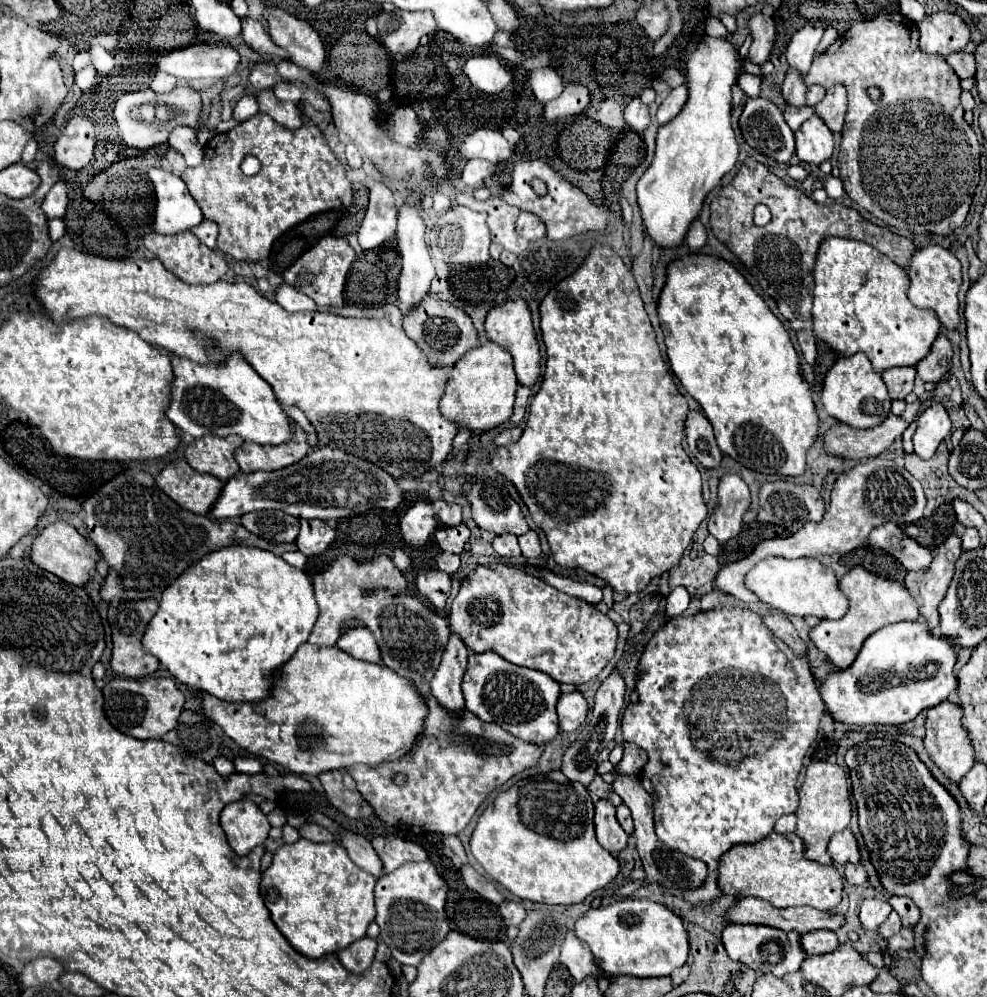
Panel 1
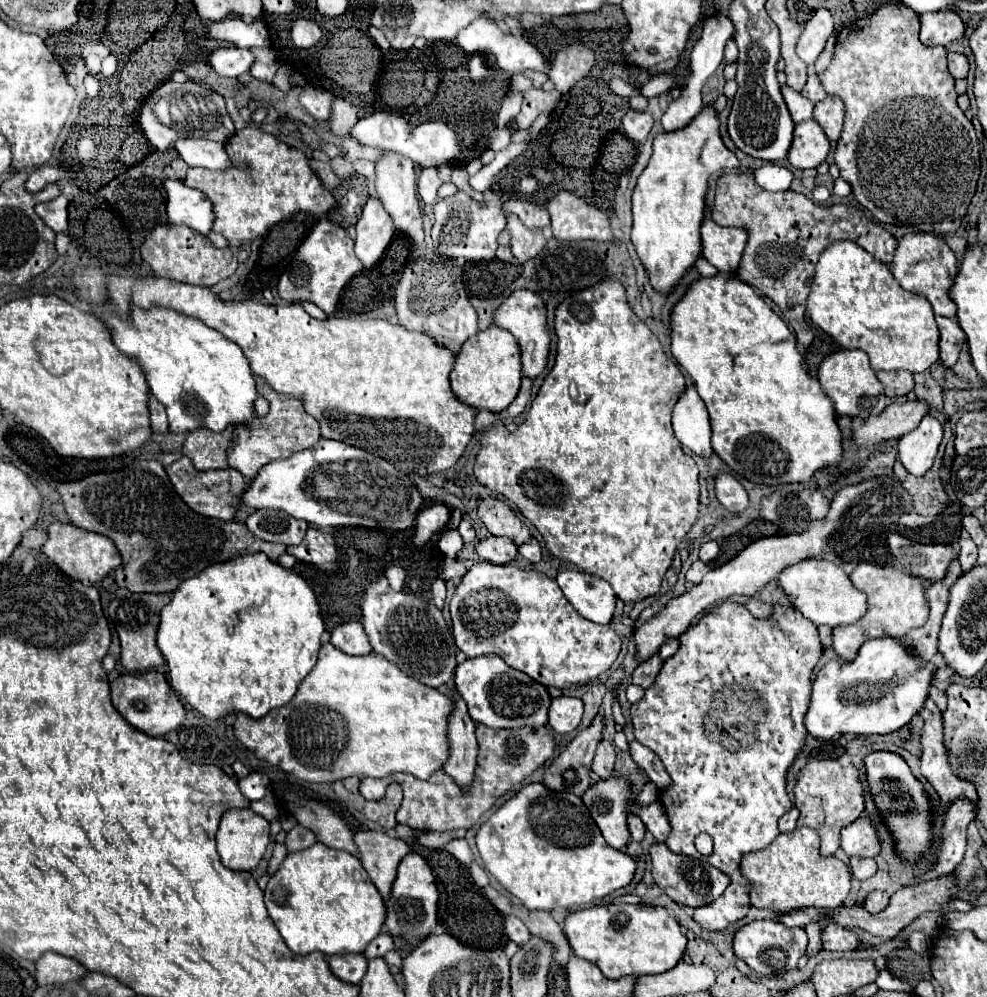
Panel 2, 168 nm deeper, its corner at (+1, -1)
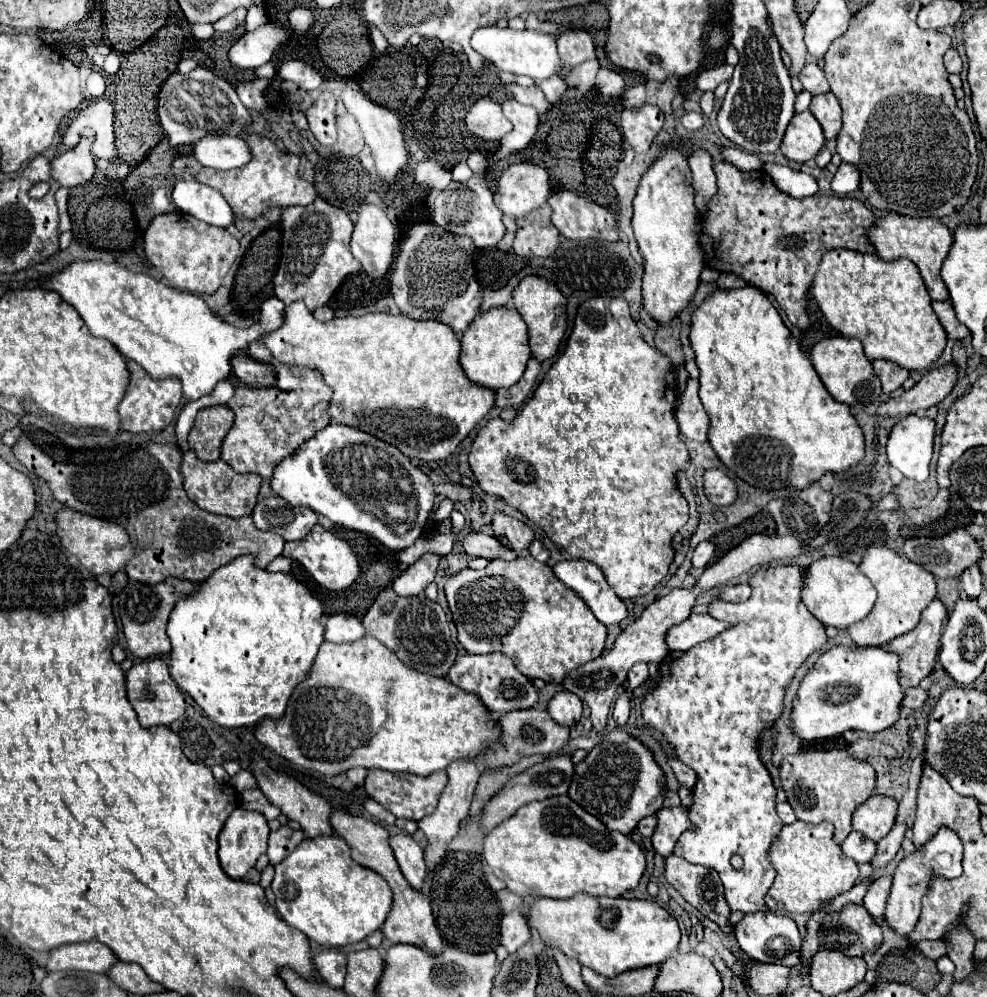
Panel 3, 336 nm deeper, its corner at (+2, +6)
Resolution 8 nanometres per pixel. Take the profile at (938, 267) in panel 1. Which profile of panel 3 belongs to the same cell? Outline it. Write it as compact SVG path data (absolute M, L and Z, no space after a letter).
M893 214L893 216L887 216L883 220L877 220L873 224L873 228L869 230L869 238L871 238L873 246L877 248L877 254L883 260L887 260L887 262L893 262L899 258L911 260L919 268L931 300L939 300L939 302L949 300L949 292L939 276L939 270L941 270L943 260L949 256L949 250L953 244L953 234L949 232L949 228L941 220L907 218L907 216Z

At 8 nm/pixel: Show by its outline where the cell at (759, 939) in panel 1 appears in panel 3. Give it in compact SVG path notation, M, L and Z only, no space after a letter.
M755 912L745 914L745 918L735 924L735 936L741 946L741 950L763 964L775 962L785 966L797 966L799 964L799 948L801 948L801 934L797 930L797 924L789 916L779 916L773 912Z

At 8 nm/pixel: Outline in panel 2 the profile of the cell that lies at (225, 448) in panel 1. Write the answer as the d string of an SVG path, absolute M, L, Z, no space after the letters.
M200 427L188 433L182 451L198 471L226 469L226 449L230 445L232 433L234 427L226 427L222 433L212 433L206 427Z

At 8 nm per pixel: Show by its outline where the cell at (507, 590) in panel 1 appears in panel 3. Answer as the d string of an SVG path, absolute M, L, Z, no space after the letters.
M519 556L513 562L491 560L483 570L463 568L455 576L451 576L445 584L445 594L449 602L449 610L453 614L453 622L457 626L457 640L469 654L489 654L503 652L521 674L529 678L541 678L545 682L563 682L565 676L595 660L605 650L607 628L583 606L569 588L565 588L559 580L555 580L553 570L547 564L533 560L531 556Z

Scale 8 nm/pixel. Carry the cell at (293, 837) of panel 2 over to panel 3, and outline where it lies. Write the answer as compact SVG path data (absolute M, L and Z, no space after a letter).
M281 826L277 832L271 832L269 834L269 848L267 848L269 862L273 866L279 864L287 856L287 852L291 852L303 838L305 838L303 830L291 830L287 826Z

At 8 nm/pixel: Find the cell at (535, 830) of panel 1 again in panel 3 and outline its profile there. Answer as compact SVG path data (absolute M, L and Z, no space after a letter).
M551 796L519 808L511 818L497 824L483 838L483 858L505 886L523 898L571 898L577 892L589 896L621 896L635 888L645 872L643 850L625 834L611 832L601 820L591 816L569 796Z

